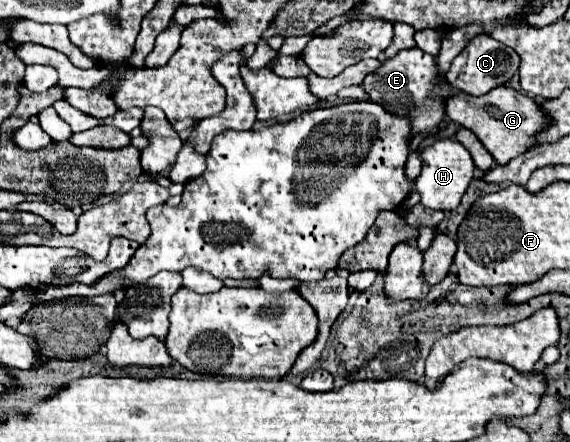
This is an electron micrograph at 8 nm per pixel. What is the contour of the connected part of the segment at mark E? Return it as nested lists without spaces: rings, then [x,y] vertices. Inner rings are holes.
[[[409,48],[409,50],[397,52],[397,56],[393,58],[383,60],[383,64],[375,72],[371,72],[371,76],[365,76],[361,86],[369,94],[369,100],[381,104],[389,112],[399,116],[411,116],[413,134],[419,134],[419,132],[435,134],[439,128],[439,122],[445,116],[443,100],[455,92],[455,88],[449,88],[449,86],[441,88],[441,84],[445,84],[445,80],[437,72],[435,58],[425,54],[419,48]]]

